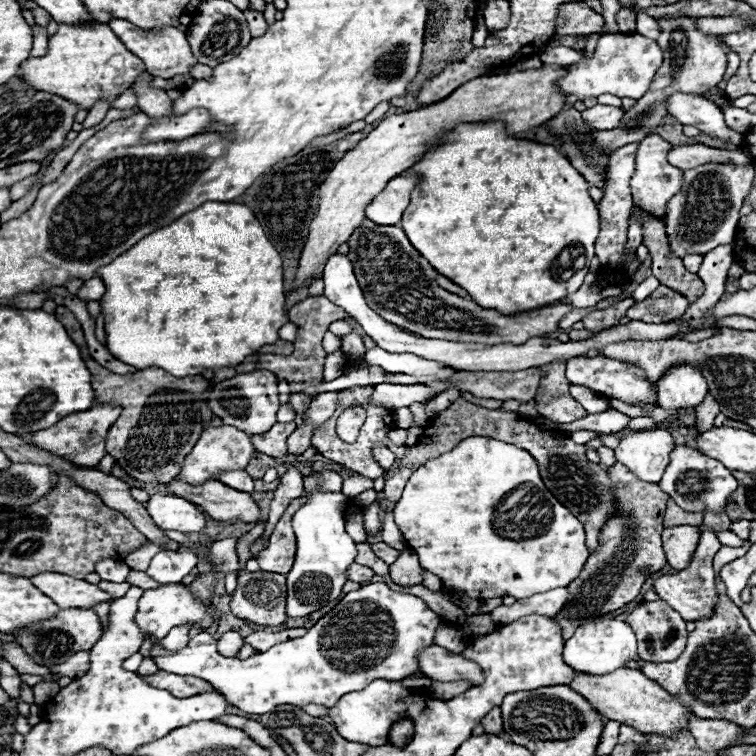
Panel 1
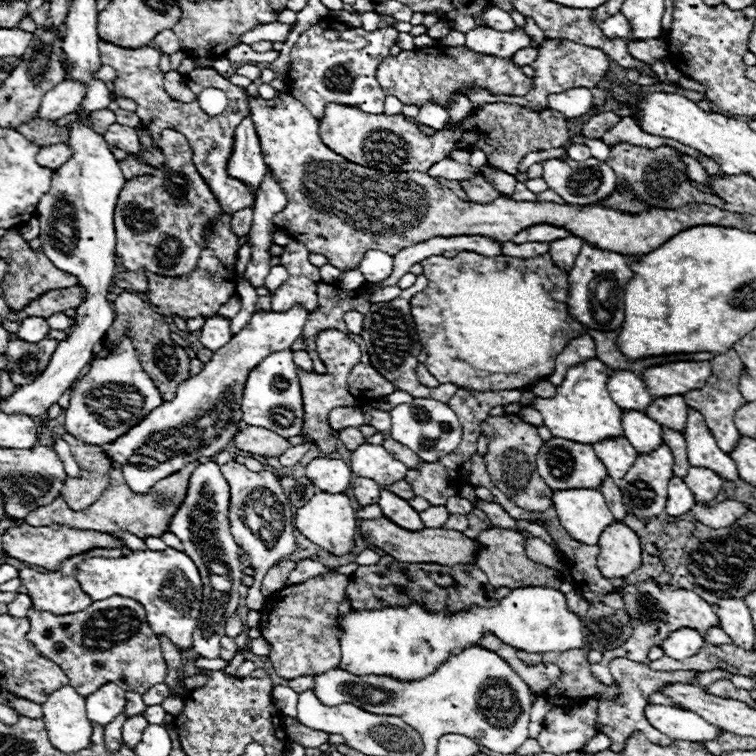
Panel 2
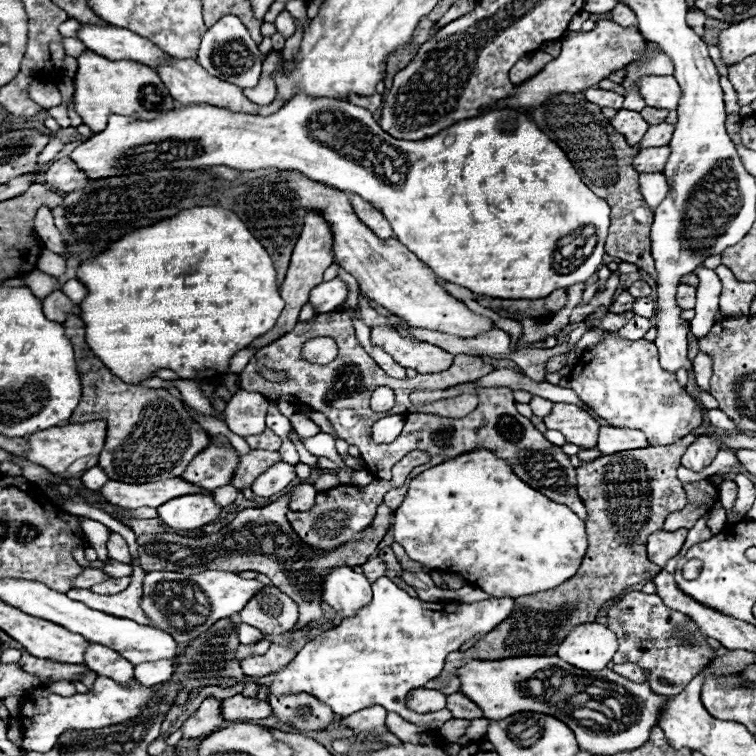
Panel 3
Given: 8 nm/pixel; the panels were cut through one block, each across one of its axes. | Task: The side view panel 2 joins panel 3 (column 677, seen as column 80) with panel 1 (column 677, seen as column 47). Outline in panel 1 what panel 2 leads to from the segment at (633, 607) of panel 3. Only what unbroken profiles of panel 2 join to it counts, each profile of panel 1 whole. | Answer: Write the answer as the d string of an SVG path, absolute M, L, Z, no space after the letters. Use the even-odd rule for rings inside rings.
M664 600L642 602L638 608L634 608L630 612L626 622L632 626L632 630L634 630L636 638L638 638L638 654L640 654L642 660L670 662L670 660L676 660L682 654L682 648L686 646L686 636L688 636L686 622Z

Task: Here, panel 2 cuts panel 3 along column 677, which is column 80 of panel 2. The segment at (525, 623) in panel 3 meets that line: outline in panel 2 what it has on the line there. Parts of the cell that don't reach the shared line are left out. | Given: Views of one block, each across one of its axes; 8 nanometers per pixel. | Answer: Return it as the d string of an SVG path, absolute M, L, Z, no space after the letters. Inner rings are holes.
M68 434L64 436L64 440L70 444L70 450L82 474L80 478L66 480L64 488L60 490L60 498L64 498L74 512L80 512L88 508L90 504L94 504L108 488L112 460L100 446L84 444Z

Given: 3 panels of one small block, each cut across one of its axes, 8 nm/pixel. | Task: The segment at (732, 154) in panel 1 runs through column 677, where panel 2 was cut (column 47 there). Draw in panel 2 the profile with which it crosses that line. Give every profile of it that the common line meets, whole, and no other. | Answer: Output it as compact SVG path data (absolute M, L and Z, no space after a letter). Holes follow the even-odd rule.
M52 144L52 146L40 148L40 154L36 156L36 160L38 160L38 164L44 164L44 166L56 170L64 162L68 162L70 156L72 156L72 150L68 144Z

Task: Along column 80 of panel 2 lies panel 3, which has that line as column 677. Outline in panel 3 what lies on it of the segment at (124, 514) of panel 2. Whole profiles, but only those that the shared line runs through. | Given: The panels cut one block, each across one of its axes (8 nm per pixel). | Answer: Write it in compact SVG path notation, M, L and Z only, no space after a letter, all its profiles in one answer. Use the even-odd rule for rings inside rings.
M710 480L686 482L684 490L688 494L688 504L684 510L678 510L666 516L666 522L664 522L666 532L674 532L680 528L690 530L718 502L718 488Z

